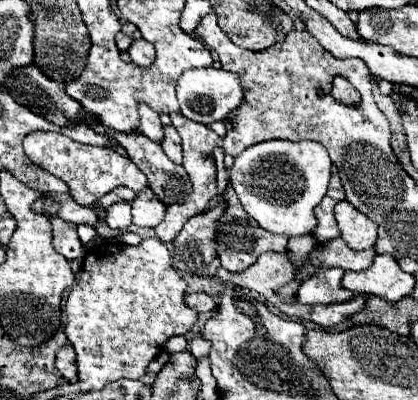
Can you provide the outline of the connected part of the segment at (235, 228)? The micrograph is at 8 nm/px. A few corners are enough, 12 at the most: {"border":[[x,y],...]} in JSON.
{"border":[[230,183],[217,243],[221,265],[241,271],[265,251],[287,251],[287,235],[253,221]]}

